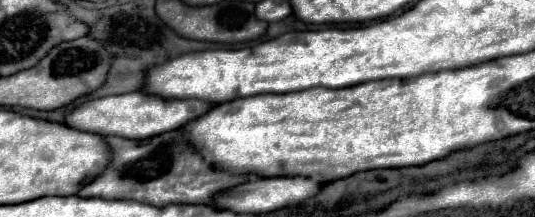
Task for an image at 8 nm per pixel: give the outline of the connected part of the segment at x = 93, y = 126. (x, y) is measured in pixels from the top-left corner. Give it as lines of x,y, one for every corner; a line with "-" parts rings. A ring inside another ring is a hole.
133,91
133,93
125,93
125,95
85,101
83,105
75,107
67,115
65,123
73,129
99,133
105,137
119,135
119,137
127,137
127,139
149,139
153,135
161,135
165,131
183,127
189,121
205,115
213,107
215,107
215,103
209,103
203,99
169,99
169,97
159,97
159,95
151,95
145,91

